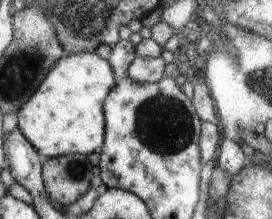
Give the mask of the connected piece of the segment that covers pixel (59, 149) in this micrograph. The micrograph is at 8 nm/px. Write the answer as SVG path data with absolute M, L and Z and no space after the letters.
M97 52L73 53L68 58L60 60L60 63L49 73L37 94L25 104L19 113L20 127L43 156L50 159L77 153L90 155L99 151L104 144L107 127L104 102L117 85L115 75L112 64L98 56Z

